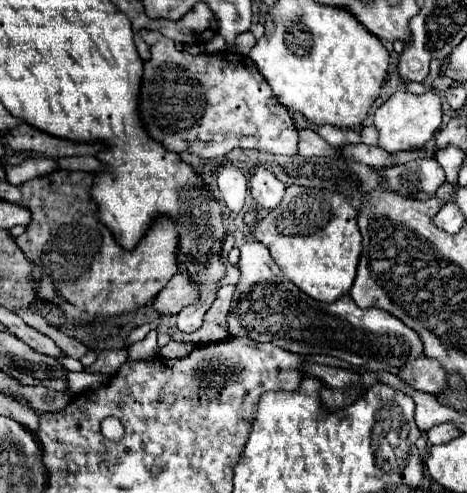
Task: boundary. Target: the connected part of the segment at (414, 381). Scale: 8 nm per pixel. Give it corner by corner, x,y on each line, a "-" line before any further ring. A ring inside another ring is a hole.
427,357
415,359
415,363
407,363
405,367
401,367
399,377
409,387
417,391
427,391
427,393
439,393
447,385
441,365

